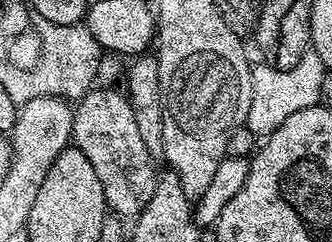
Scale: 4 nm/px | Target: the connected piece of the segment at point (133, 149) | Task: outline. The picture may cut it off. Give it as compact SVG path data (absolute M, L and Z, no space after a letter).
M92 88L78 99L73 110L71 142L85 152L85 160L93 164L93 172L97 172L97 180L101 180L105 192L108 211L120 219L131 220L145 209L153 196L156 163L145 148L145 140L141 140L137 119L133 117L126 93L99 89Z

